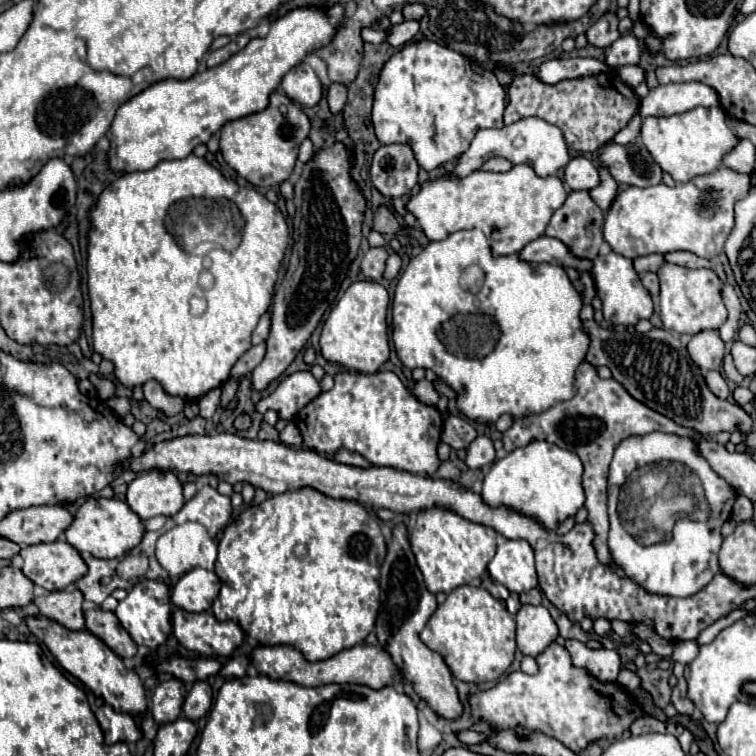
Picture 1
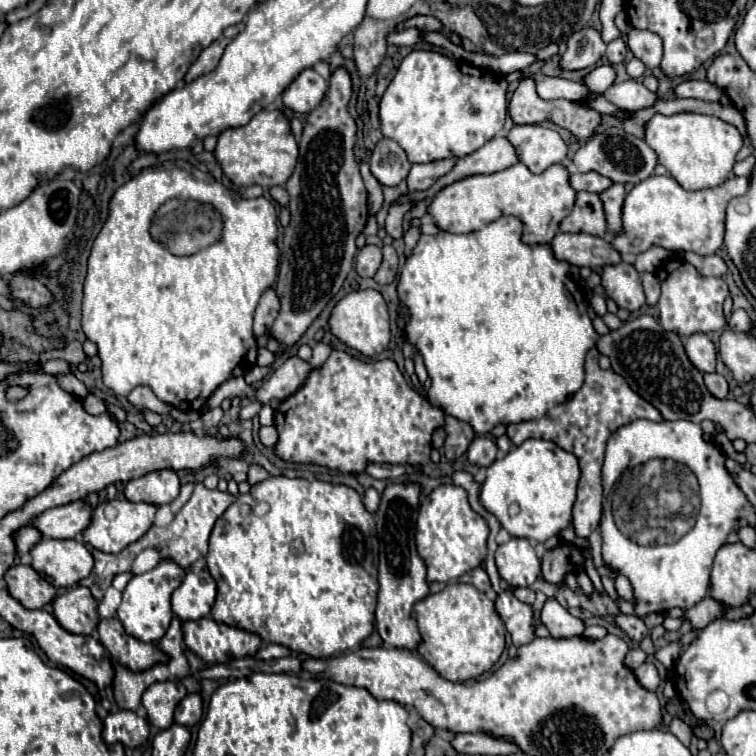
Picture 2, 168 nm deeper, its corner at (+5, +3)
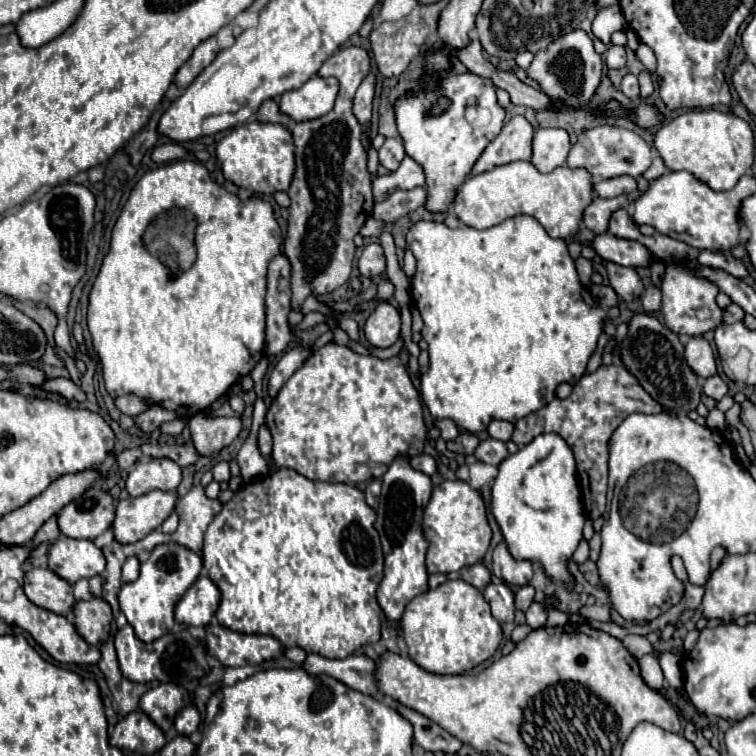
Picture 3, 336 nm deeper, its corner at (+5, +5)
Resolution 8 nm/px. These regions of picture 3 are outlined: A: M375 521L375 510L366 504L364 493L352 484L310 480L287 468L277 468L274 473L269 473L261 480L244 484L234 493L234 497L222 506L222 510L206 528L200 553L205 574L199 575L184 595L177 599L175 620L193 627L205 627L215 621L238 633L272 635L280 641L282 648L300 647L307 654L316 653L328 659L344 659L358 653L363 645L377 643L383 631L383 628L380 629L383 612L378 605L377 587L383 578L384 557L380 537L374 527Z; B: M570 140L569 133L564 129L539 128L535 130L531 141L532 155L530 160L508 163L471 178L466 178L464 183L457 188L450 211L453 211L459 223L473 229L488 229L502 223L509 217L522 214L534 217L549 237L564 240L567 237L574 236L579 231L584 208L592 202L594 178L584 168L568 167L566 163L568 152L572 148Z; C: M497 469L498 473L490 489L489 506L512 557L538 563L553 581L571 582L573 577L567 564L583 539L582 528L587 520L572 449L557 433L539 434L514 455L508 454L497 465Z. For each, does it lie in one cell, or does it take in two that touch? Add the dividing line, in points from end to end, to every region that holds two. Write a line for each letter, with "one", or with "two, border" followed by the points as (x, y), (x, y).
A: two, border (206, 573), (220, 594), (219, 604), (213, 616), (214, 620)
B: two, border (530, 160), (540, 172), (548, 172), (556, 166), (565, 163)
C: one

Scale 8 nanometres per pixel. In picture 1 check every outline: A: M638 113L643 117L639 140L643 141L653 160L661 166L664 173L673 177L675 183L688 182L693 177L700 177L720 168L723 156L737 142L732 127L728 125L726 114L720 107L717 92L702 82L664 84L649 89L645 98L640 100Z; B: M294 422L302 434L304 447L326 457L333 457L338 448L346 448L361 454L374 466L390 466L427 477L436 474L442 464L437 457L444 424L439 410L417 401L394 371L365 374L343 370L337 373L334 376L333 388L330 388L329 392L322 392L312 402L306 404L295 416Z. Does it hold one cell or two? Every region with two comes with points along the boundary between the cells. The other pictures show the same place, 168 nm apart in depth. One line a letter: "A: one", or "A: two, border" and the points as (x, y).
A: two, border (719, 106), (704, 107), (698, 105), (682, 113), (666, 116), (647, 116), (643, 119)
B: one

